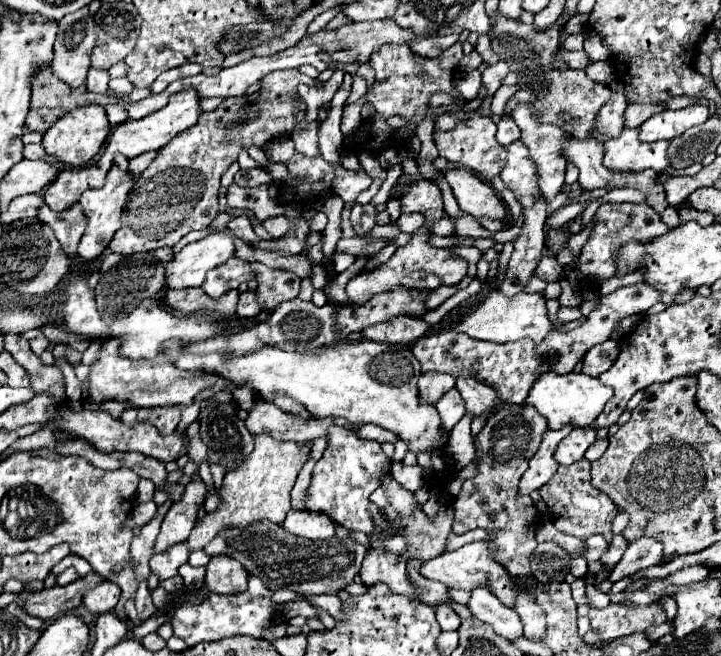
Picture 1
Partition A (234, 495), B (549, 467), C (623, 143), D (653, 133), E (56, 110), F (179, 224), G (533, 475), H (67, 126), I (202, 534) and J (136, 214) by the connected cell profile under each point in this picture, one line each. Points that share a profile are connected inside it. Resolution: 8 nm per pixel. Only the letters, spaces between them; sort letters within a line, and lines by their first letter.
A I
B G
C
D
E
F J
H

